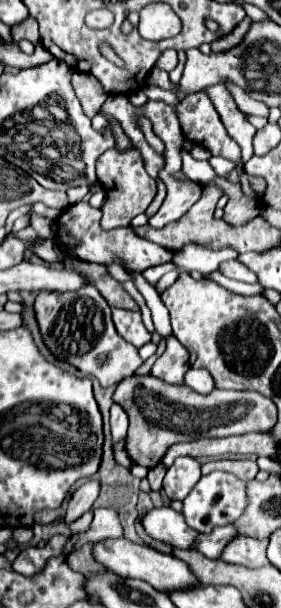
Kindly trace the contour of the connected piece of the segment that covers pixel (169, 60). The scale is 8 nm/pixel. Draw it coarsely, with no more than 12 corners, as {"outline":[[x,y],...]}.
{"outline":[[166,50],[155,67],[172,70],[178,64],[176,50]]}

